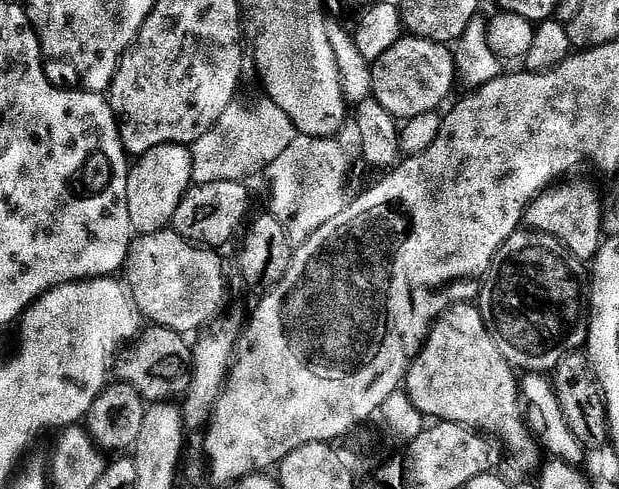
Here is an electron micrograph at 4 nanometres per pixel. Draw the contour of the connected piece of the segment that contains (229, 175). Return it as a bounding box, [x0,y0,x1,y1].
[190,97,295,188]

